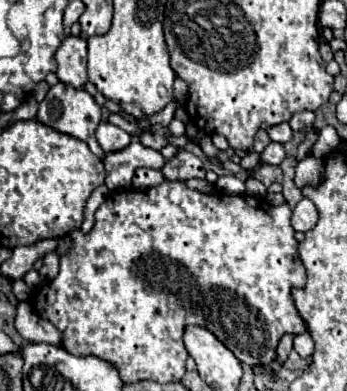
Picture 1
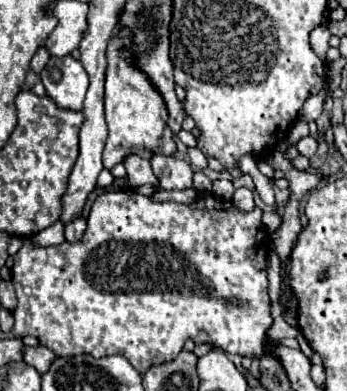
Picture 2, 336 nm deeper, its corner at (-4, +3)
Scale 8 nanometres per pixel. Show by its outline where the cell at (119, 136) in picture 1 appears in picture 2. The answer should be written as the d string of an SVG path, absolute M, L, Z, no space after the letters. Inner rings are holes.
M130 155L124 159L124 167L128 171L128 185L138 187L138 185L152 185L158 187L158 179L154 177L154 171L150 163L138 155Z

